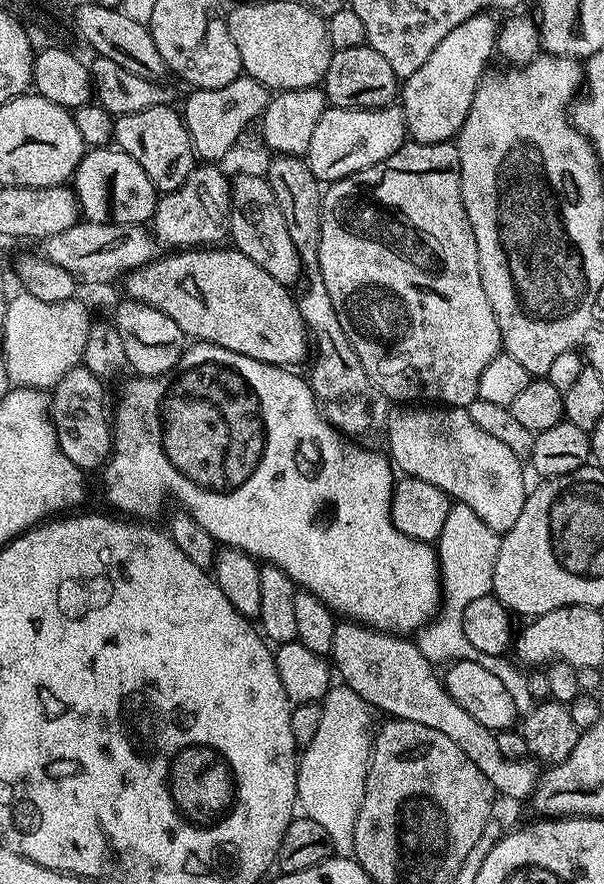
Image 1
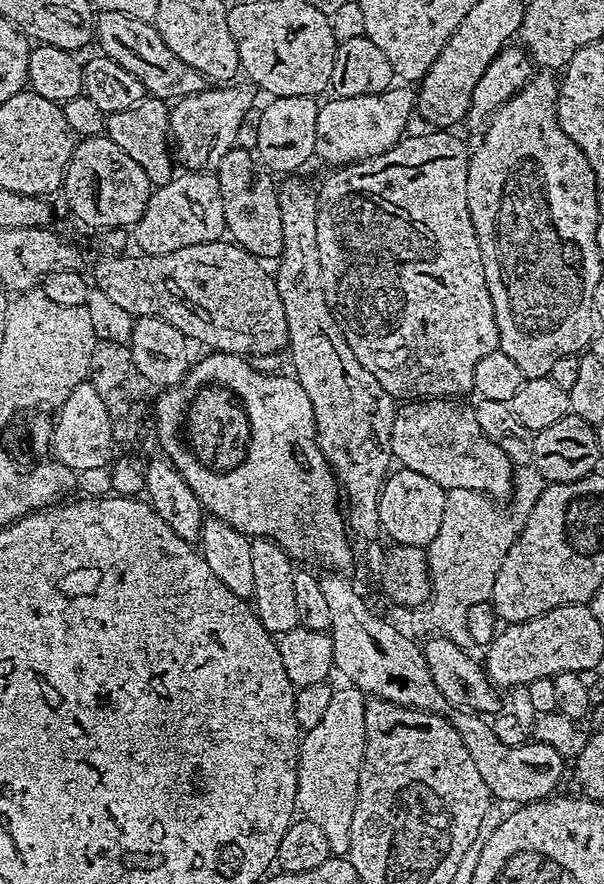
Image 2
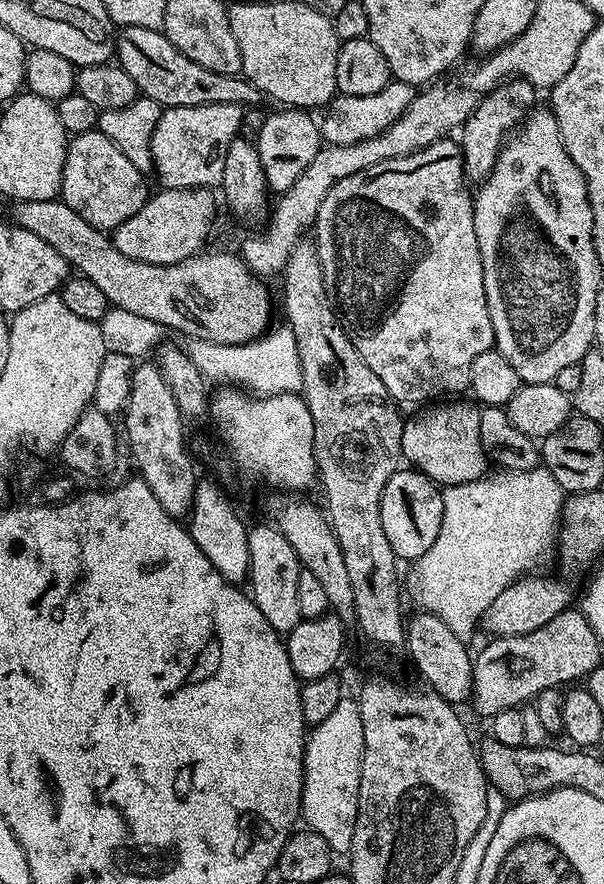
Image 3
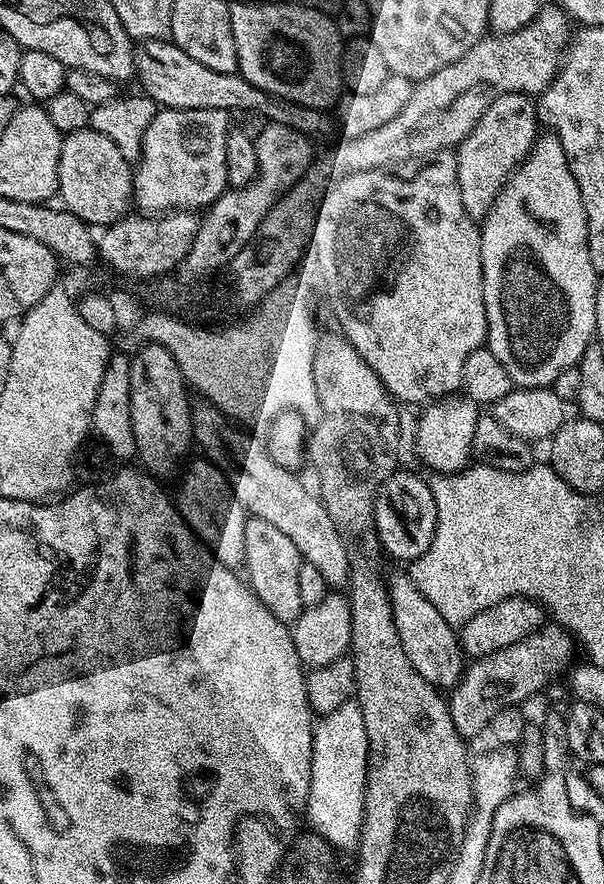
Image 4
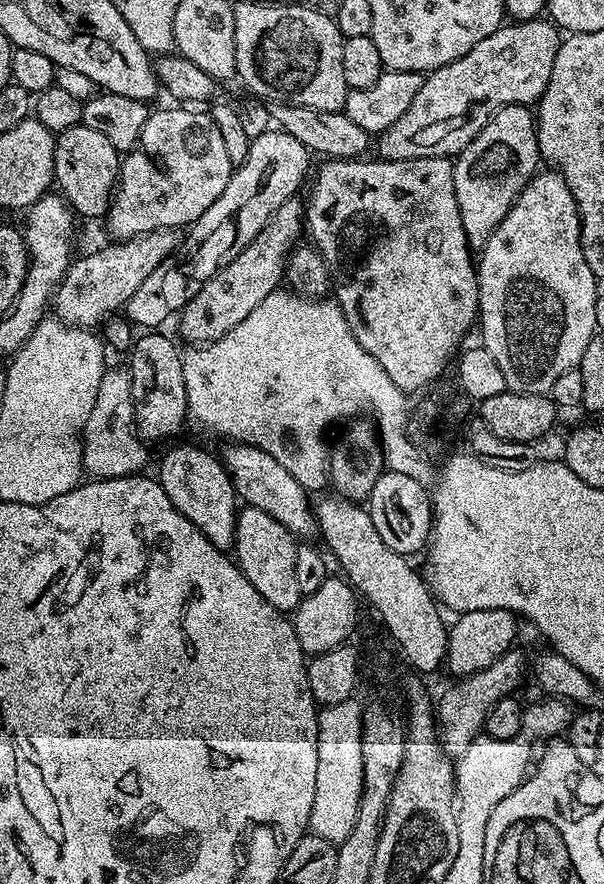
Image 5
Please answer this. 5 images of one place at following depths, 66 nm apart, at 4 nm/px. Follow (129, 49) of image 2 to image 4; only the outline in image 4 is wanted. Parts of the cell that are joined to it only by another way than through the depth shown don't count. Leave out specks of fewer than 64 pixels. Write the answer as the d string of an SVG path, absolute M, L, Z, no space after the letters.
M171 39L163 40L146 40L142 46L135 49L136 54L136 71L135 79L140 79L143 95L150 97L153 102L160 108L177 108L178 110L222 110L229 114L247 114L249 112L257 112L264 116L265 121L281 124L282 126L290 126L294 130L298 130L302 135L307 136L313 142L319 140L333 139L332 124L334 128L334 120L328 117L327 111L319 108L311 108L310 106L302 106L295 104L289 100L284 100L280 96L271 96L266 90L258 90L258 86L254 86L245 76L241 76L239 71L219 72L218 70L210 70L210 66L202 66L202 62L190 58L190 54L186 54L186 50L182 50L177 44L173 44Z

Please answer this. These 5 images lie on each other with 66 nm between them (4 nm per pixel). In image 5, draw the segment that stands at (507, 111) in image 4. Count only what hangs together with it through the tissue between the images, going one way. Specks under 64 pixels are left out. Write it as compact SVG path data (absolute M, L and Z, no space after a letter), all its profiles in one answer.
M507 104L493 116L489 116L486 126L455 157L452 165L454 174L454 194L458 198L458 214L462 218L462 228L466 230L469 245L473 249L483 249L484 243L494 234L496 227L512 209L520 191L532 181L541 167L540 147L536 137L536 118L533 109L526 104Z

